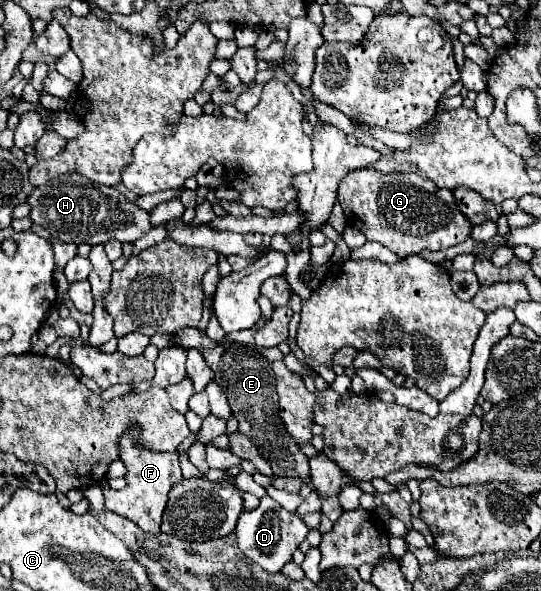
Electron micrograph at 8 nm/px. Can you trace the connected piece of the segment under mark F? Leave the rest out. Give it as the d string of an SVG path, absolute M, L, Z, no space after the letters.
M134 430L122 436L122 454L120 460L126 464L126 480L128 486L124 490L110 490L104 494L106 498L106 510L112 510L134 524L138 524L144 532L150 534L160 534L160 522L162 522L162 512L168 502L168 492L174 484L182 482L180 474L180 462L176 452L152 452L152 450L142 450L134 446Z

